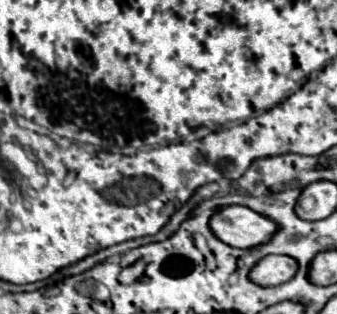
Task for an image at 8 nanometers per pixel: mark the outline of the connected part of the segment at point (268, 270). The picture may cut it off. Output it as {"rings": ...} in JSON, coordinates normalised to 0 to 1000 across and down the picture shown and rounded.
{"rings":[[[795,812],[754,844],[742,889],[777,914],[807,914],[861,895],[884,863],[884,831],[855,812]]]}

